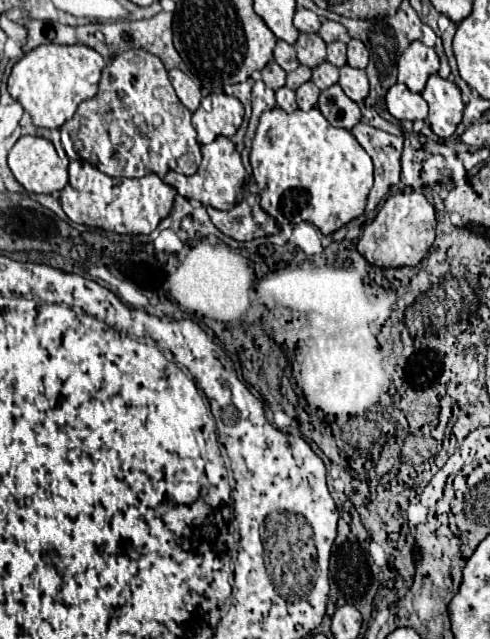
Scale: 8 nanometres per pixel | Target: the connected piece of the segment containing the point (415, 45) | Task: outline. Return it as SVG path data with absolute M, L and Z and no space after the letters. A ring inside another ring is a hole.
M413 41L399 57L397 69L397 82L405 83L413 93L421 93L427 79L439 71L439 57L433 47Z

